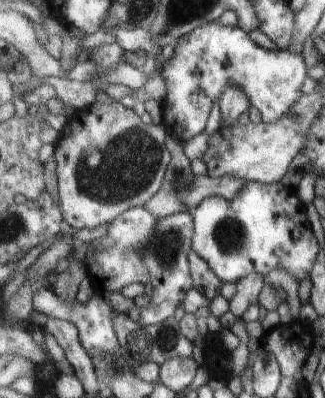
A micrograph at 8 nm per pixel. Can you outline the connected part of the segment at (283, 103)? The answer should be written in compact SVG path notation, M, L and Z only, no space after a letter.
M214 20L182 36L175 46L175 54L163 64L161 72L169 88L167 97L163 101L166 106L164 123L172 134L181 136L186 141L207 130L207 124L215 106L219 106L222 96L231 86L245 89L245 92L252 98L254 106L262 112L263 120L278 122L281 117L289 114L304 95L303 86L309 76L309 64L303 51L286 49L273 52L273 50L267 50L261 44L257 44L247 29L240 24L231 26L223 24L221 20Z

